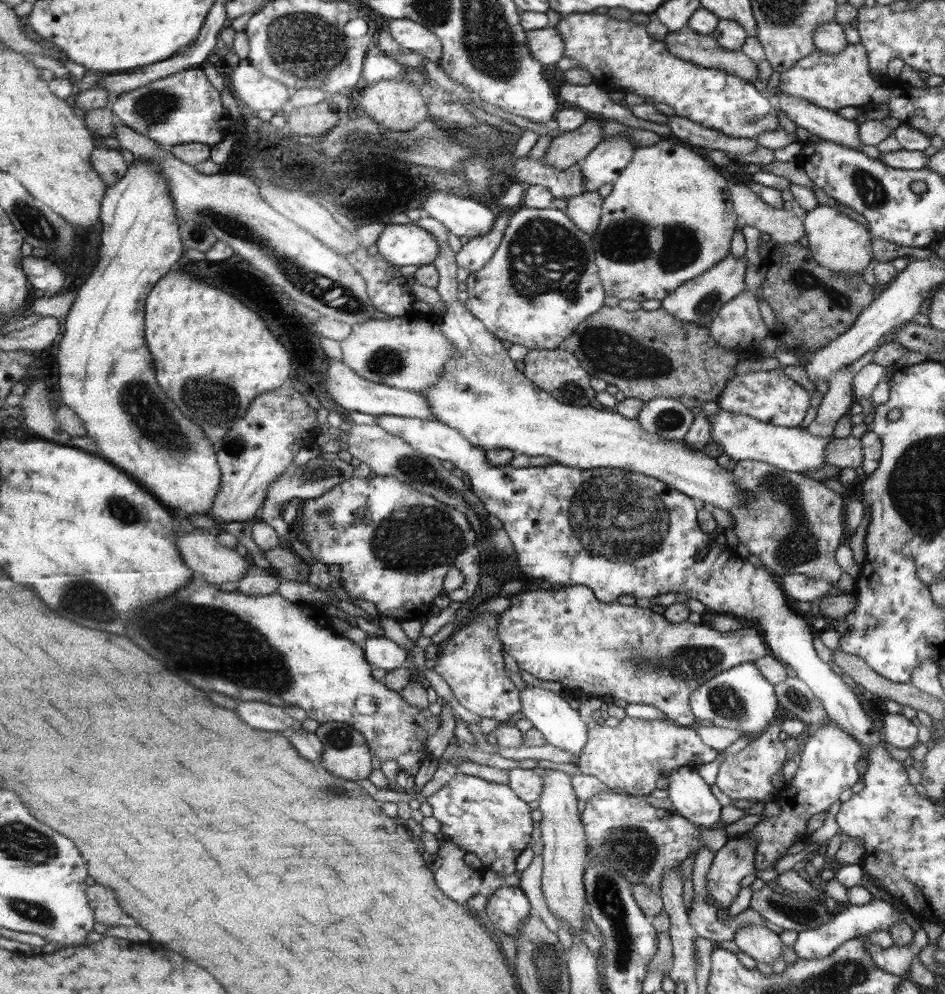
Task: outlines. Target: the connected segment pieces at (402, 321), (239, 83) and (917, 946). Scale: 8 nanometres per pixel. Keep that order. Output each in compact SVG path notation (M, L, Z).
M410 309L405 315L395 317L380 317L364 323L351 325L352 333L348 338L340 341L343 363L356 371L356 374L372 382L384 383L386 386L396 387L420 393L424 389L432 388L436 381L444 378L444 368L448 360L456 356L456 344L443 332L442 318L434 312L422 313Z
M240 59L232 72L234 95L252 112L271 110L278 114L290 101L293 91L289 87L263 74L248 59Z
M921 927L920 930L916 930L913 940L908 946L894 945L891 948L881 948L867 941L866 936L856 938L862 938L864 946L866 946L866 950L871 953L871 958L874 960L876 967L880 967L889 974L894 974L900 978L906 978L914 956L918 955L928 945L928 932L926 932L923 927Z

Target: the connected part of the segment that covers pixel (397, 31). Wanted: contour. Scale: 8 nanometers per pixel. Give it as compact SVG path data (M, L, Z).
M394 19L386 24L386 29L391 38L403 48L412 50L431 61L438 61L441 58L441 41L426 26L407 19Z

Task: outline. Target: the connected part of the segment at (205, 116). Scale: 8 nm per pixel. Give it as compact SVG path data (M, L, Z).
M202 68L170 74L146 86L124 92L112 104L112 113L125 126L159 142L165 148L199 142L213 147L222 142L230 118L222 108L218 90L208 82Z

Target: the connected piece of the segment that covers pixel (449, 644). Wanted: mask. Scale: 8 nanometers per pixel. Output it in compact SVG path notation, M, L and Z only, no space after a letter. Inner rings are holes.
M480 613L454 631L439 650L434 672L450 686L454 698L482 718L496 718L506 723L523 708L520 690L510 682L504 668L503 642L499 637L499 614Z

